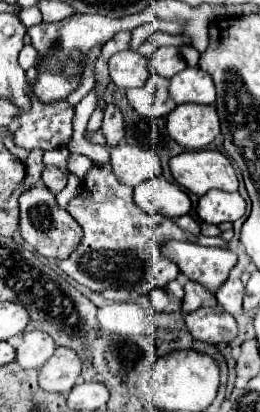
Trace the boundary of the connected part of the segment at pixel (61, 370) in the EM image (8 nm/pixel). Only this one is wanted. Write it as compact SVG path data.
M55 348L55 354L39 370L39 386L47 392L69 394L81 372L79 356L69 348Z

